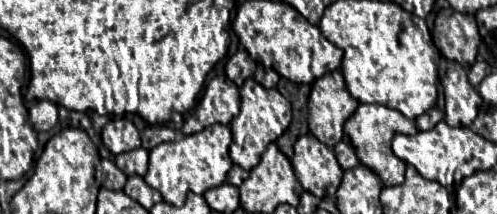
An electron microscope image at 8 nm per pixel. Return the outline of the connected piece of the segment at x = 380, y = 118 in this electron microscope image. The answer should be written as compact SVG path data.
M359 104L355 114L345 122L345 140L355 148L359 162L363 166L375 170L375 174L379 174L379 178L383 180L385 186L397 186L397 184L403 184L403 180L405 180L407 164L403 160L399 160L391 150L391 140L397 132L399 134L417 134L419 130L413 120L409 120L403 114L399 114L397 110L391 110L381 104Z

